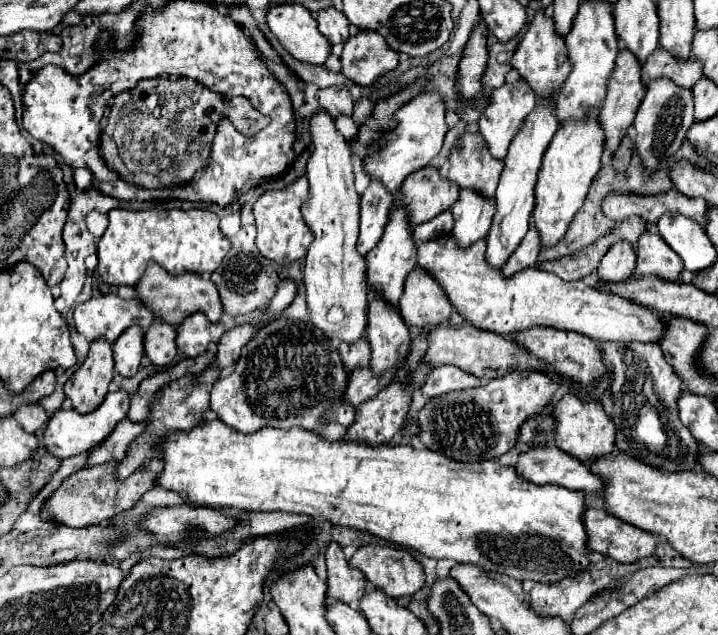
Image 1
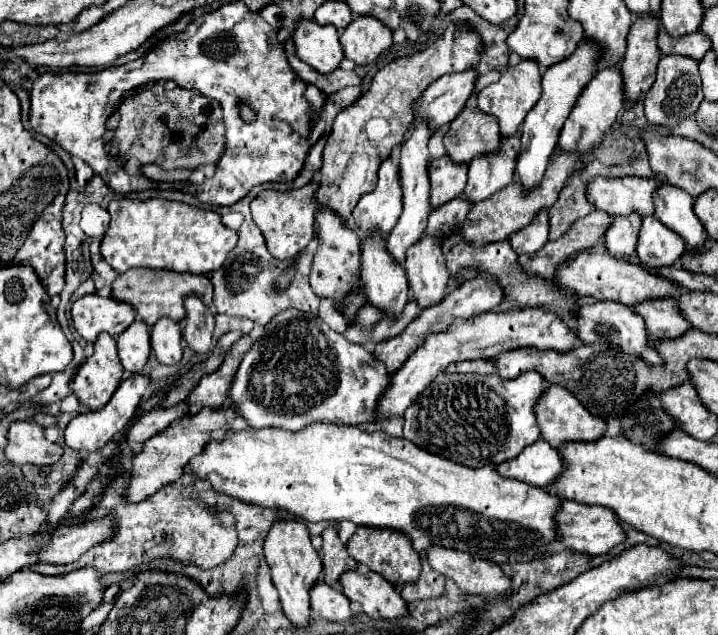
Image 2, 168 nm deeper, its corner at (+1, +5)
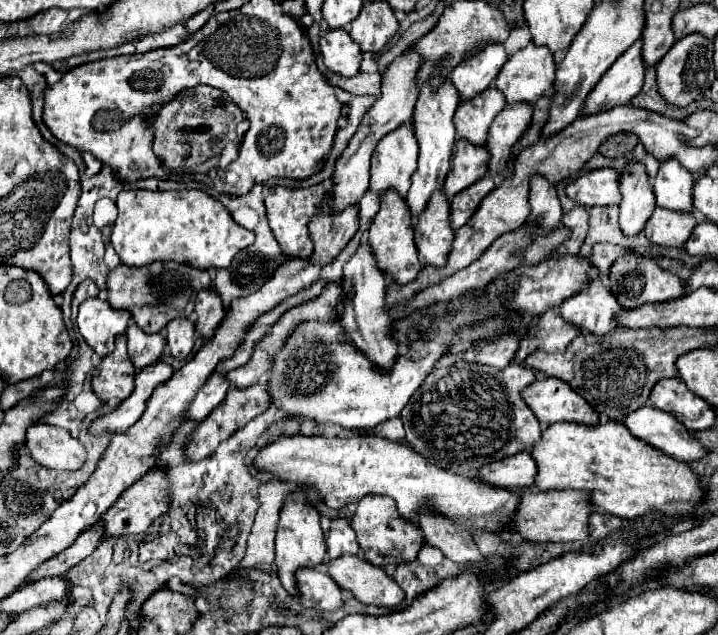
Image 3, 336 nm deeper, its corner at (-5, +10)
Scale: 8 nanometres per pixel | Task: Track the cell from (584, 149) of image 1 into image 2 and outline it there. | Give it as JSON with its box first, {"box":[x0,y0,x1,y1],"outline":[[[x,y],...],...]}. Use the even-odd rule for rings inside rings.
{"box":[558,65,624,157],"outline":[[[618,65],[604,67],[586,85],[586,89],[578,97],[578,101],[576,101],[570,117],[566,119],[566,123],[562,127],[562,133],[560,133],[560,141],[558,141],[560,149],[574,151],[580,157],[592,153],[600,145],[600,141],[604,139],[604,135],[612,129],[612,125],[616,123],[618,113],[622,109],[624,109],[624,81],[622,81],[622,71],[620,71]]]}

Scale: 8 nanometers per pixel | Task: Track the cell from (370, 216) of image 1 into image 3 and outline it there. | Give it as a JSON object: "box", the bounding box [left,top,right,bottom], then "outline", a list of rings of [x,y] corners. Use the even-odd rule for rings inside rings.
{"box":[368,122,418,198],"outline":[[[406,122],[406,124],[398,126],[396,130],[392,130],[390,134],[386,134],[378,142],[378,146],[372,154],[368,192],[382,196],[386,190],[396,190],[404,198],[406,190],[410,188],[410,178],[412,178],[416,168],[418,168],[418,144],[416,144],[416,138],[414,138],[412,122]]]}

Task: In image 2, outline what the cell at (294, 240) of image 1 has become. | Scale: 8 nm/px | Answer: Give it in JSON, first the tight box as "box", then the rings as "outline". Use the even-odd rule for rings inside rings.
{"box":[250,181,318,261],"outline":[[[310,181],[302,189],[294,189],[294,191],[262,191],[250,203],[254,223],[266,237],[268,251],[276,259],[280,259],[280,261],[294,259],[314,239],[314,235],[316,235],[316,229],[314,229],[316,203],[312,203],[312,195],[316,193],[316,187],[318,187],[318,183]]]}

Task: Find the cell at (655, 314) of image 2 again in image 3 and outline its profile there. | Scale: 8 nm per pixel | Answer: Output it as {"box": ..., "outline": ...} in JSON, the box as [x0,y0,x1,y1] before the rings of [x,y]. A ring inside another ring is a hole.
{"box":[608,256,686,310],"outline":[[[630,256],[630,258],[616,260],[608,276],[610,276],[610,284],[612,284],[612,294],[628,310],[644,306],[646,302],[668,302],[668,300],[684,296],[684,292],[686,292],[682,280],[678,280],[670,272],[664,272],[660,266],[656,266],[654,262],[650,262],[650,258],[644,258],[644,256],[638,256],[638,258]]]}

